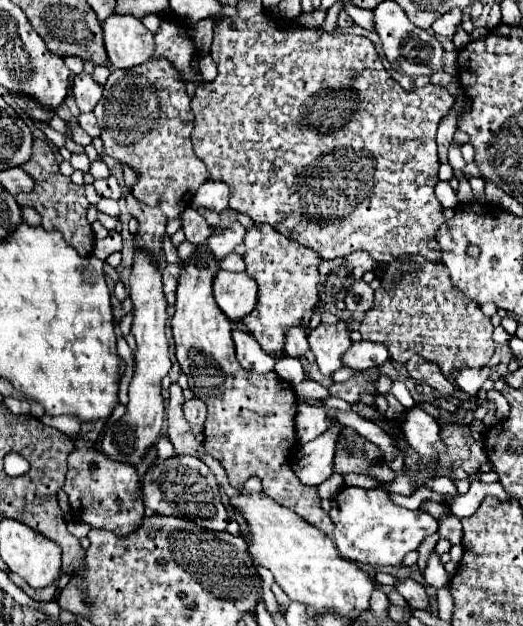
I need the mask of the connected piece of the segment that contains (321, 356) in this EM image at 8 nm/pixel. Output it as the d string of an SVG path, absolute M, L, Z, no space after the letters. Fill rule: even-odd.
M339 320L337 324L319 324L309 332L309 346L315 352L321 374L331 376L335 370L343 368L343 362L339 364L339 356L351 346L349 322Z

